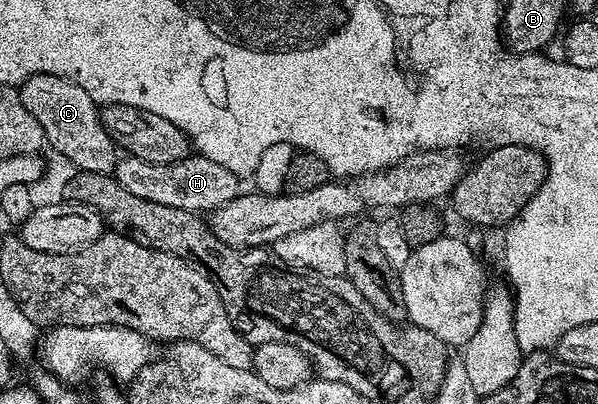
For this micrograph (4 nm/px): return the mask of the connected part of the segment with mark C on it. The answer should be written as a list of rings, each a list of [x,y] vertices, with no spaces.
[[[37,73],[22,82],[18,94],[24,107],[32,111],[36,123],[40,123],[45,144],[50,145],[51,150],[68,156],[79,170],[113,174],[114,167],[120,160],[120,153],[104,127],[98,102],[92,99],[92,95],[88,95],[88,91],[84,91],[84,87],[72,83],[66,77],[57,77],[51,73]]]

